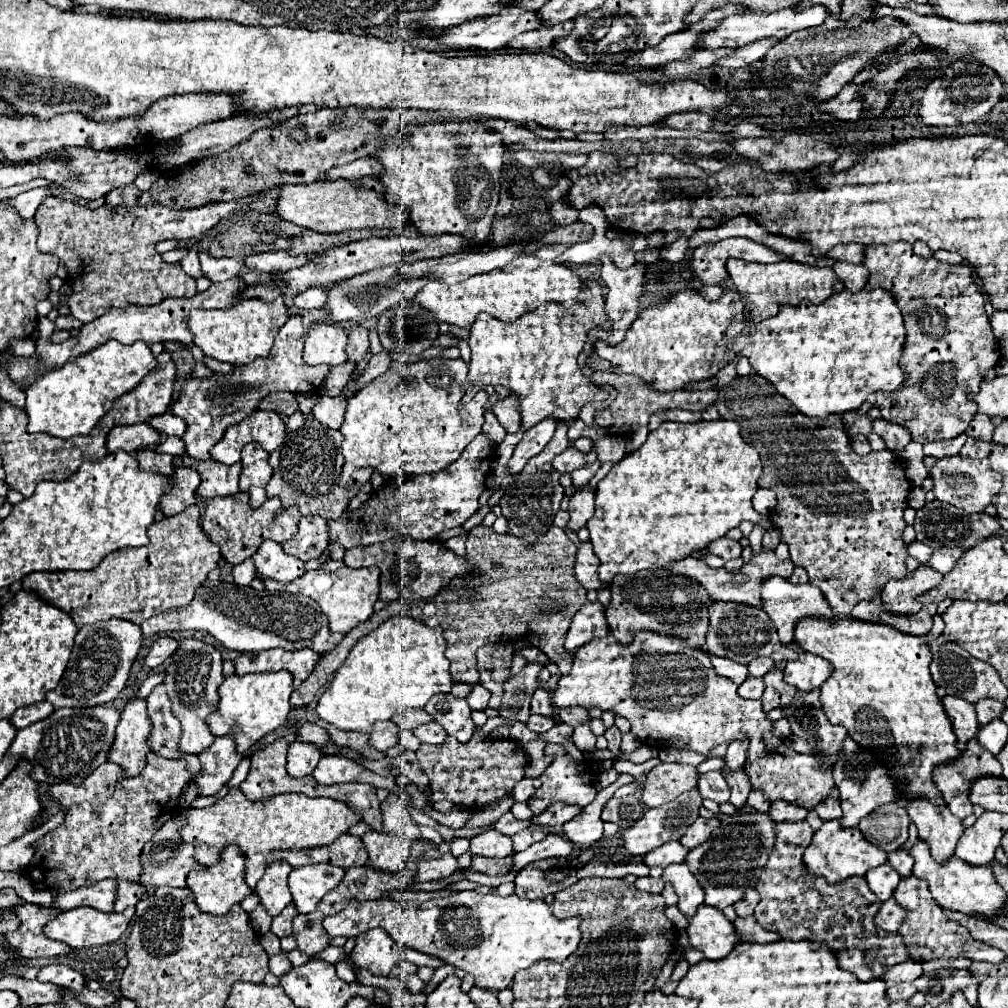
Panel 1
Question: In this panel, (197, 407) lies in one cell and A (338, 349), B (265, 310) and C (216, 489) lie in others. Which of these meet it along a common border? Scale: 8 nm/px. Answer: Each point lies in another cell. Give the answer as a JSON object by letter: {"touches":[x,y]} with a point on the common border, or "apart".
{"A":{"touches":[302,355]},"B":{"touches":[271,346]},"C":{"touches":[195,458]}}

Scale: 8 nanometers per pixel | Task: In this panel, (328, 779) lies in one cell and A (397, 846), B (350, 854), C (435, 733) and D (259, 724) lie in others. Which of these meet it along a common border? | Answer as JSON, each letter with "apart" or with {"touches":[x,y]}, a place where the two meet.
{"A":{"touches":[396,792]},"B":"apart","C":"apart","D":"apart"}

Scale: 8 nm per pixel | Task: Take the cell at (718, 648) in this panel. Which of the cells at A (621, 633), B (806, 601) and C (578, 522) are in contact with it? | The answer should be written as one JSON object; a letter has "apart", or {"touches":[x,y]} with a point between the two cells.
{"A":{"touches":[708,625]},"B":{"touches":[775,626]},"C":"apart"}

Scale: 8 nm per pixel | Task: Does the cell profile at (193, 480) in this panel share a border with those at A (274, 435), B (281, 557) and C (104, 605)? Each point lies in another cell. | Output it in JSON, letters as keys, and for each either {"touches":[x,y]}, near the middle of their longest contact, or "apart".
{"A":"apart","B":"apart","C":{"touches":[180,511]}}

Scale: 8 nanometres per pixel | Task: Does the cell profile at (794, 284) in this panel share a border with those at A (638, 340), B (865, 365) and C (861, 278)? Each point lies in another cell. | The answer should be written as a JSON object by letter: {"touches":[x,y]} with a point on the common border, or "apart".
{"A":{"touches":[741,299]},"B":{"touches":[796,305]},"C":{"touches":[838,277]}}

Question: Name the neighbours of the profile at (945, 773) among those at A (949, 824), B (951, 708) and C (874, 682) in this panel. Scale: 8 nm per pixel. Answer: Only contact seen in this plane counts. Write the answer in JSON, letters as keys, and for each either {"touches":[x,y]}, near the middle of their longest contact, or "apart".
{"A":{"touches":[952,813]},"B":{"touches":[967,742]},"C":{"touches":[935,782]}}

